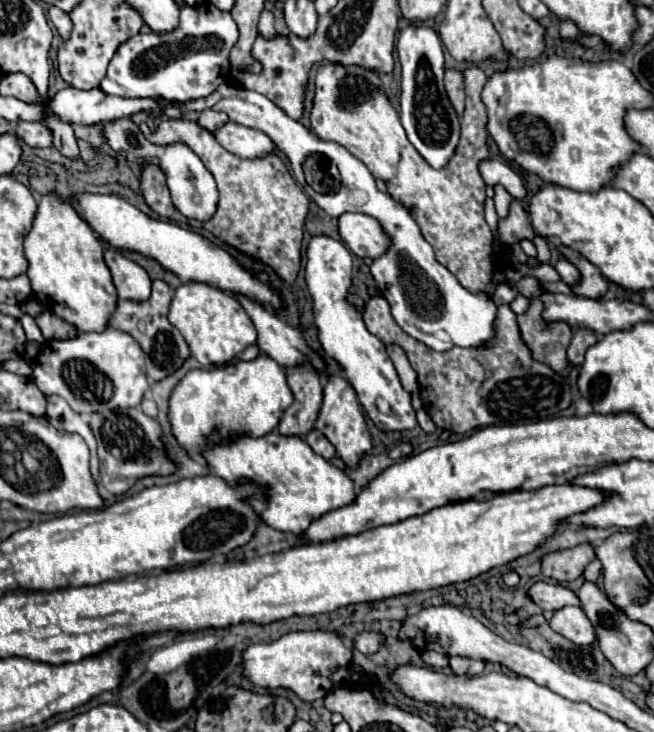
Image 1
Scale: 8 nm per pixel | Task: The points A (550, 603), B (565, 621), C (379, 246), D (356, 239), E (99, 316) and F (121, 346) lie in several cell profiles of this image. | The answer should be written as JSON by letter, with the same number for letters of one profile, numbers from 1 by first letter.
{"A":1,"B":2,"C":3,"D":3,"E":4,"F":5}

